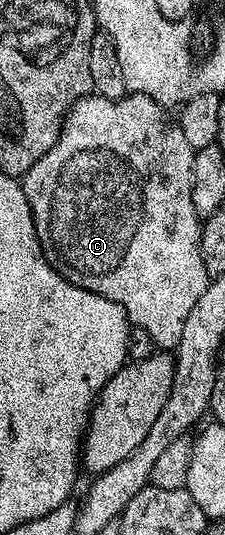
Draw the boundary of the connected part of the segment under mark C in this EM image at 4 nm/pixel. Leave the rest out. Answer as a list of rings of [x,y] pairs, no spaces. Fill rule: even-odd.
[[[140,93],[124,95],[117,101],[111,101],[109,98],[100,97],[98,95],[82,97],[82,99],[80,99],[80,101],[68,111],[67,116],[63,118],[63,129],[59,133],[57,143],[53,143],[53,147],[49,147],[49,151],[45,151],[45,155],[41,155],[41,159],[37,159],[37,163],[33,163],[33,167],[29,167],[29,171],[24,173],[21,178],[21,184],[25,191],[25,199],[31,208],[35,230],[39,236],[39,242],[43,248],[43,254],[47,257],[47,262],[51,264],[51,266],[69,283],[73,283],[82,289],[93,291],[105,299],[113,299],[113,303],[117,303],[126,311],[127,320],[132,326],[134,326],[134,328],[149,331],[149,339],[153,339],[155,348],[159,351],[174,350],[175,346],[179,344],[181,331],[185,327],[185,319],[189,319],[189,311],[193,311],[193,306],[197,303],[197,299],[201,299],[201,295],[205,295],[205,291],[209,284],[209,274],[205,271],[205,263],[201,259],[201,247],[199,246],[201,243],[201,218],[198,211],[193,207],[193,159],[195,158],[195,149],[189,147],[189,142],[185,139],[184,133],[181,132],[181,127],[178,123],[172,120],[172,118],[170,121],[170,119],[167,118],[167,113],[168,110],[160,105],[159,102],[149,99]]]

